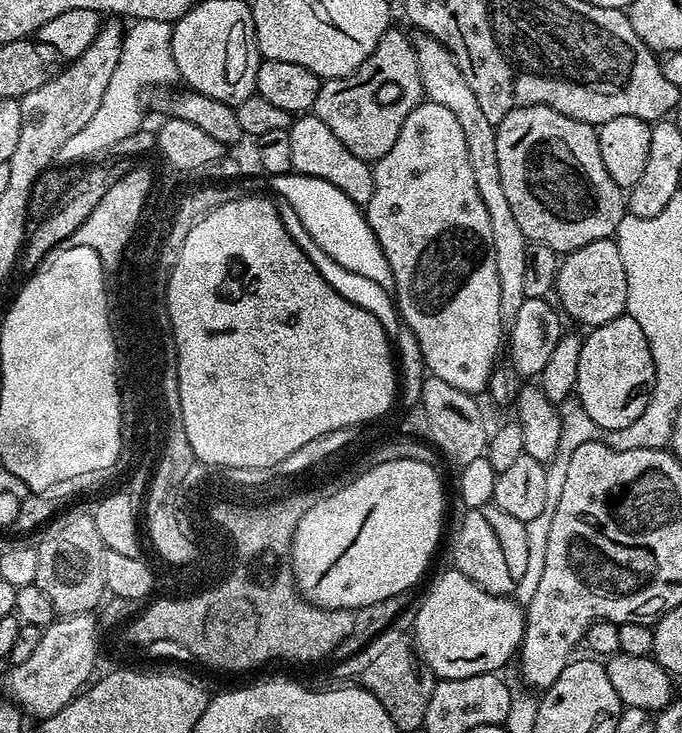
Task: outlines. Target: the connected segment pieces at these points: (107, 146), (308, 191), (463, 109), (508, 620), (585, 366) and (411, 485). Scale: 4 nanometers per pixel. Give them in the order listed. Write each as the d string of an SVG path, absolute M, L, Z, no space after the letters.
M137 20L127 25L122 42L122 58L118 58L118 66L110 77L110 86L106 86L106 94L102 94L102 103L94 118L72 135L62 150L58 150L56 160L68 166L73 162L88 162L91 156L99 152L112 150L116 142L122 141L142 128L145 123L144 108L140 105L140 95L151 84L172 84L180 80L178 66L174 62L172 49L172 24L157 20Z
M289 174L279 177L278 184L284 194L290 194L310 238L314 238L334 262L354 274L362 274L362 278L370 278L370 282L378 282L382 290L395 293L394 270L390 270L390 262L386 262L386 254L382 254L382 246L378 246L378 238L374 238L374 230L370 230L361 205L346 198L346 194L330 186L330 182L313 180L311 176Z
M417 35L412 41L418 54L418 74L422 74L422 86L425 97L438 106L446 106L454 118L458 118L458 126L462 126L462 134L466 138L466 154L470 154L470 170L474 170L474 183L478 185L478 198L482 198L482 206L486 206L486 214L490 214L490 234L494 238L494 267L498 270L498 310L500 311L500 327L509 330L514 326L518 310L524 302L526 246L529 241L526 234L518 227L514 213L510 210L510 201L506 198L506 189L502 187L502 174L498 171L498 142L496 141L496 125L482 114L482 106L478 106L478 98L474 98L474 90L462 78L462 70L458 70L458 62L450 54L442 42L433 36Z
M455 566L433 578L416 609L414 647L420 659L441 680L470 678L483 672L499 673L500 667L520 651L525 609L511 595L487 592Z
M626 314L591 329L587 334L589 336L583 337L582 354L578 354L575 391L578 403L586 410L593 425L601 430L613 432L630 426L630 422L646 410L648 396L656 381L650 342L646 342L642 326Z
M414 460L390 461L373 468L365 468L345 488L324 496L320 501L309 503L308 509L302 514L292 539L292 573L296 576L296 586L301 596L311 604L320 608L351 608L368 610L374 602L382 602L382 598L394 598L394 594L402 594L412 590L420 580L420 575L428 568L432 555L436 552L436 543L440 540L440 523L444 520L444 484L435 472L436 468L426 462Z

